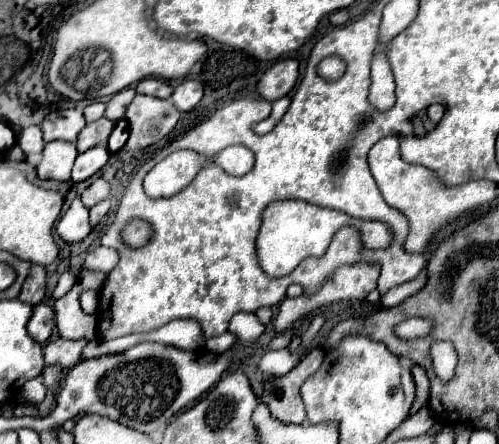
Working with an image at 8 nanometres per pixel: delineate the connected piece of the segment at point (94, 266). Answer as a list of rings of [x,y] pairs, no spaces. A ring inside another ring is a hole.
[[[98,246],[86,256],[82,268],[86,268],[88,272],[108,274],[116,266],[116,262],[118,262],[118,252],[116,250],[110,250],[106,246]]]

